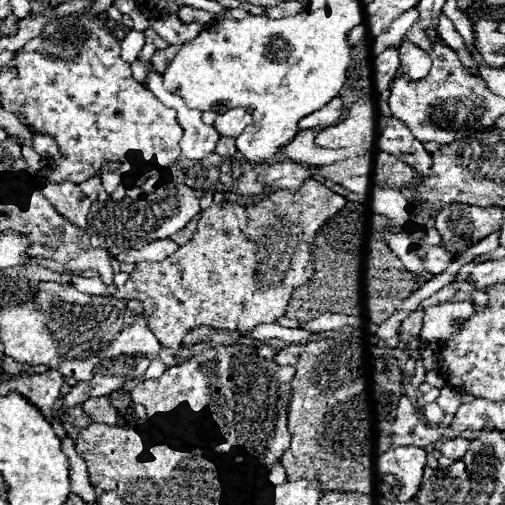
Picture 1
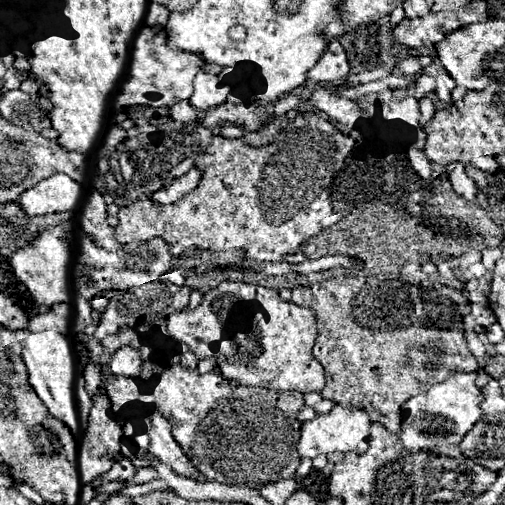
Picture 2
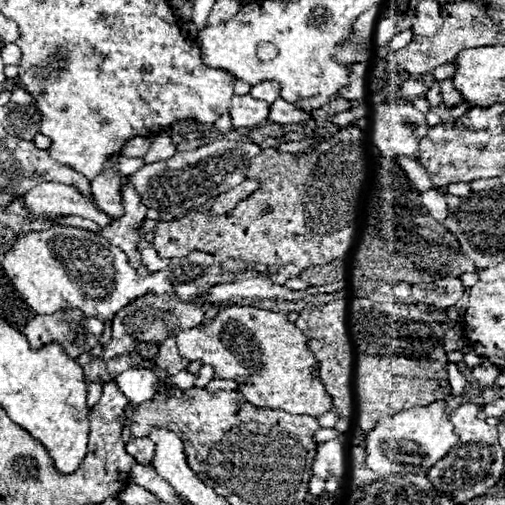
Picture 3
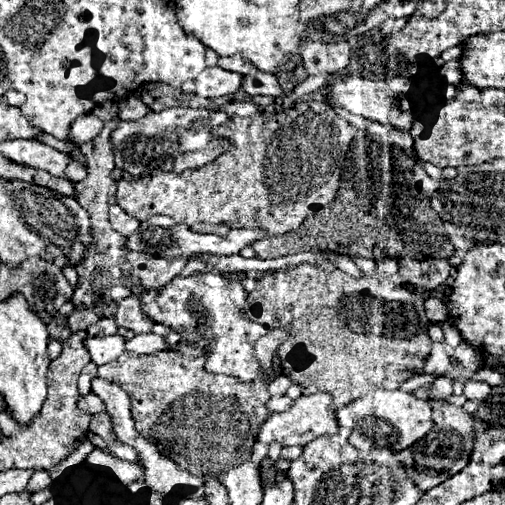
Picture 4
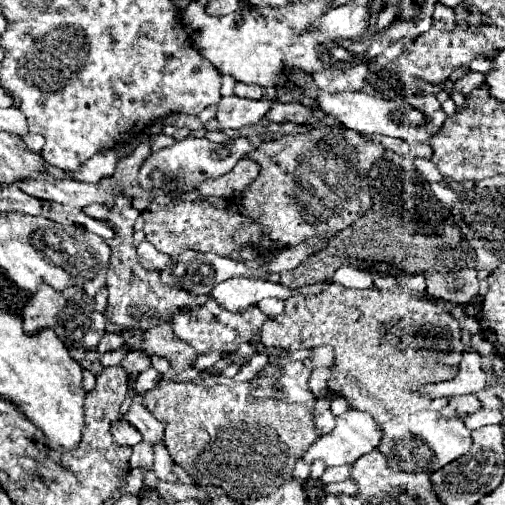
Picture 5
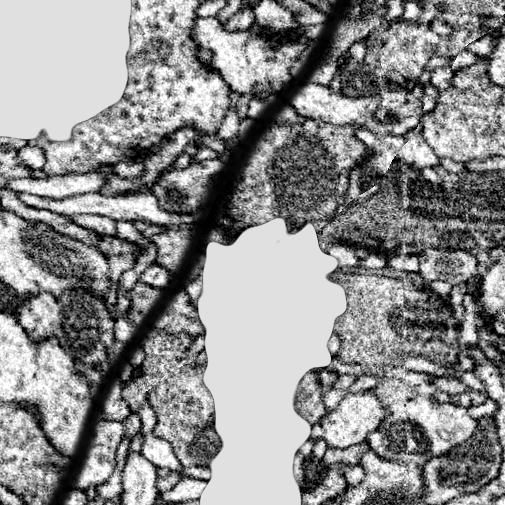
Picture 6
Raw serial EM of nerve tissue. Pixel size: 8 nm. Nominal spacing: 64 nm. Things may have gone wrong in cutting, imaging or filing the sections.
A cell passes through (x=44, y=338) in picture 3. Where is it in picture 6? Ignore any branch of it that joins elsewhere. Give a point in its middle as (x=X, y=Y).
(x=83, y=327)

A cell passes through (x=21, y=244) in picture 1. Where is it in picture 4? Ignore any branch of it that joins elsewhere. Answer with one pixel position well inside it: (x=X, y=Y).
(x=35, y=154)

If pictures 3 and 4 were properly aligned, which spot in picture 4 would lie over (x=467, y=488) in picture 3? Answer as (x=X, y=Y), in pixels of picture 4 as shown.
(x=441, y=472)

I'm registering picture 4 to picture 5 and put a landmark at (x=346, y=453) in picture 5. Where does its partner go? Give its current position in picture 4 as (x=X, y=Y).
(x=307, y=429)

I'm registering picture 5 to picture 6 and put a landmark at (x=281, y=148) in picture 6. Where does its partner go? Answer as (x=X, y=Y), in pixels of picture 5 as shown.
(x=311, y=153)

